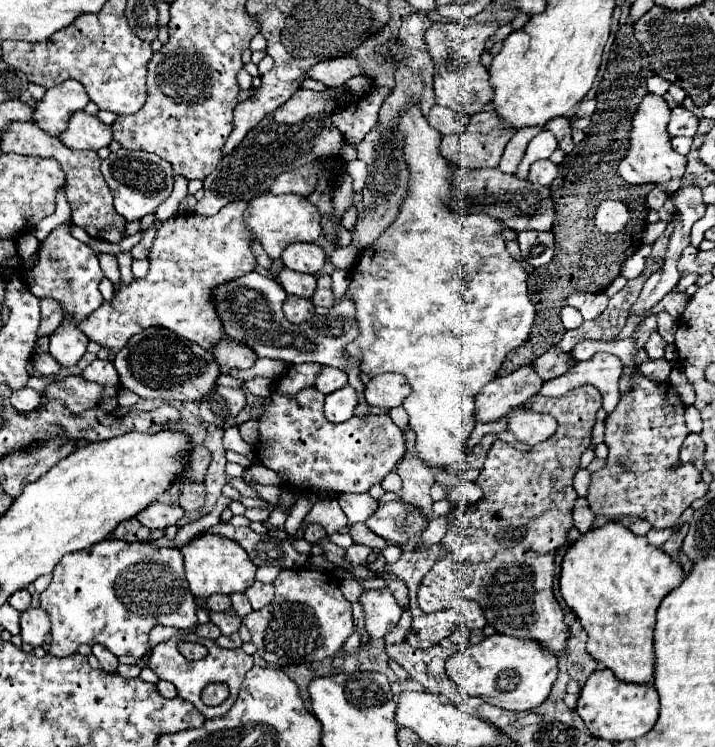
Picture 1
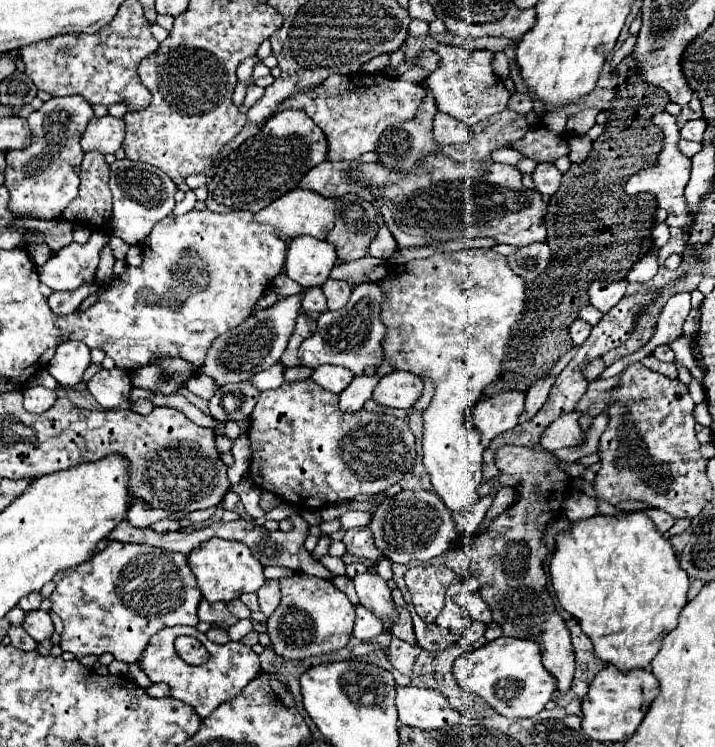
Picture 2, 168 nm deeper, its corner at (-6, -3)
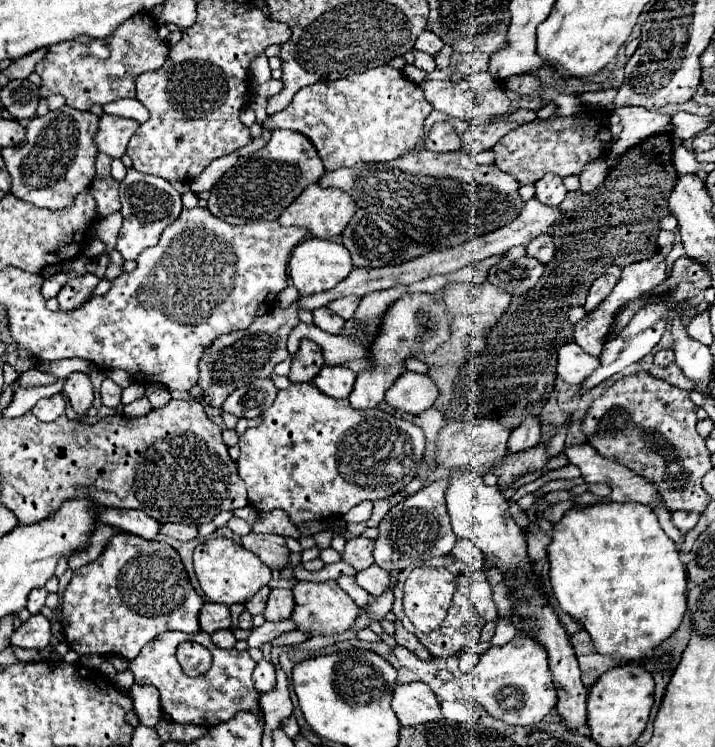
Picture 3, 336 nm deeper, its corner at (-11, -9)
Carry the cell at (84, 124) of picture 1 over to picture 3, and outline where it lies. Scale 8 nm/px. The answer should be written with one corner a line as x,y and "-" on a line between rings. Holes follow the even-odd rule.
103,114
99,120
99,130
95,134
97,150
111,158
121,158
127,150
129,138
135,134
137,128
139,128
137,120

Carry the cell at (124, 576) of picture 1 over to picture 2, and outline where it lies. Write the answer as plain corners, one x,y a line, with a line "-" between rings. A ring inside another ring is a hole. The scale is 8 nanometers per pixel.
110,542
92,560
64,572
52,594
52,610
64,622
60,640
60,648
64,652
72,652
76,658
82,658
86,654
100,656
104,652
110,652
120,662
138,662
138,654
142,654
142,648
146,648
150,636
160,628
178,624
196,626
196,610
200,600
202,594
196,586
196,576
192,574
186,556
146,544

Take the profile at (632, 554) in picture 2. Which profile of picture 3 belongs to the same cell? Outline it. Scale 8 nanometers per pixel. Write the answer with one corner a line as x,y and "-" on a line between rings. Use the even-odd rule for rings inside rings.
607,502
607,504
595,504
595,506
587,506
587,508
571,508
553,528
553,542
547,548
547,556
549,556
549,564
551,564
551,586
555,592
555,598
561,606
563,612
567,612
569,616
573,616
575,620
579,620
585,630
589,632
595,650
603,656
615,656
619,660
627,660
627,662
639,662
643,660
643,656
647,652
651,652
651,648
657,648
659,644
663,644
663,640
671,638
671,634
679,628
685,612
687,612
687,576
685,576
685,566
679,560
679,552
675,542
661,530
659,520
653,512
651,506
645,504
615,504
615,502

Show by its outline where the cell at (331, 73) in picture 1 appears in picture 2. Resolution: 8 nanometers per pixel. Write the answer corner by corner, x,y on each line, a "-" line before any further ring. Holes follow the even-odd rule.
380,54
374,60
366,62
366,66
362,66
362,70
376,74
376,72
382,72
384,68
388,68
388,64
390,64
390,54

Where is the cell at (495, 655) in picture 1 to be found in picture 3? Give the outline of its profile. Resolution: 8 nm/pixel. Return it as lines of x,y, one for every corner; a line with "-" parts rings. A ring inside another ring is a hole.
517,634
505,646
491,646
473,670
463,674
463,688
497,720
513,726
541,722
557,704
545,648
529,636

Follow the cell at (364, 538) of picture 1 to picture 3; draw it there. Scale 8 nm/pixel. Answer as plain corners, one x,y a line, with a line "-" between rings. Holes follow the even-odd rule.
365,536
349,538
343,550
343,560
351,564
355,570
363,570
373,564
373,540

